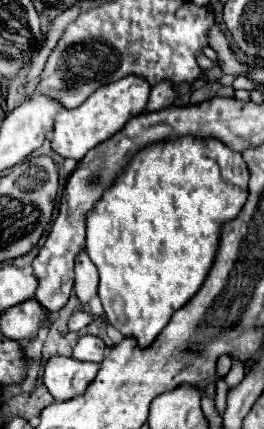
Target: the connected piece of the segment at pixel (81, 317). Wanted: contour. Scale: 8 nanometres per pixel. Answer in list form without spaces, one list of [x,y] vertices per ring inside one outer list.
[[[76,312],[76,314],[70,318],[68,326],[70,326],[72,330],[82,330],[90,320],[92,320],[90,314],[86,314],[86,312]]]

